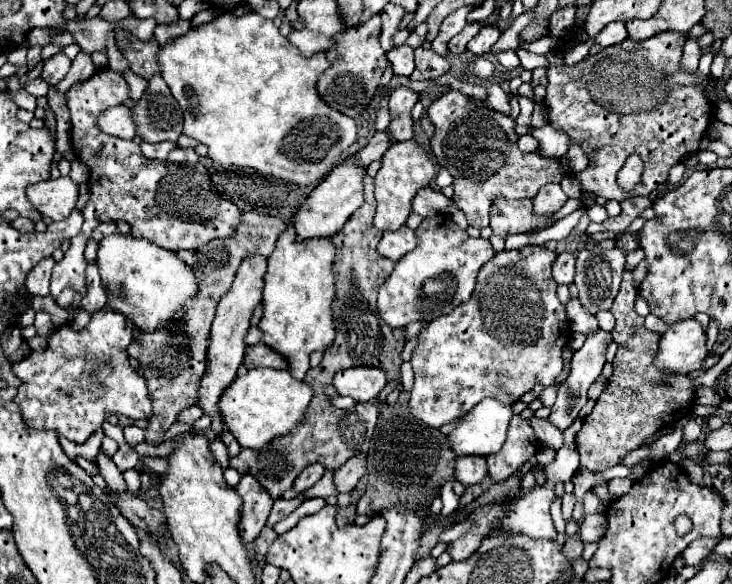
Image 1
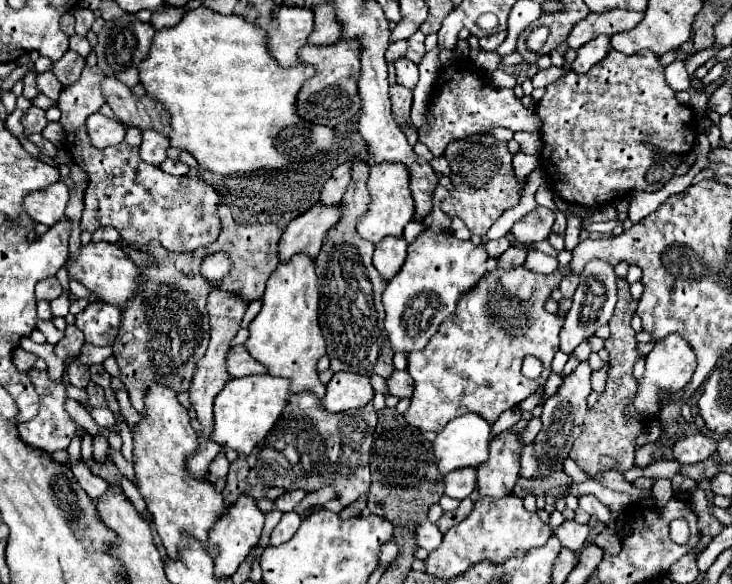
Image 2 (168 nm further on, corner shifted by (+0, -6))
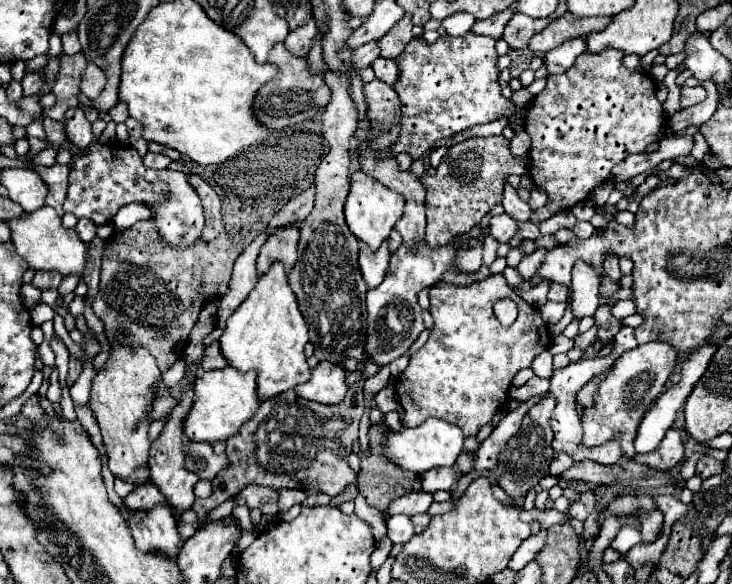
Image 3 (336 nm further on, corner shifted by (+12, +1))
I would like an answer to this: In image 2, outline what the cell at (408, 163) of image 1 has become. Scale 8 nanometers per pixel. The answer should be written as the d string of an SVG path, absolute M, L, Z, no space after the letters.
M378 163L372 167L370 177L368 177L368 191L372 195L370 209L364 217L358 221L358 233L360 237L378 243L386 235L402 237L402 231L406 223L414 217L414 199L410 193L410 175L408 167L402 163Z

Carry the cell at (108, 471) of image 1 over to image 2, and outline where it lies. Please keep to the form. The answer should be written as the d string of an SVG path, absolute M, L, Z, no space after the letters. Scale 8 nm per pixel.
M96 435L94 437L94 461L96 463L104 463L108 459L108 439L104 435Z

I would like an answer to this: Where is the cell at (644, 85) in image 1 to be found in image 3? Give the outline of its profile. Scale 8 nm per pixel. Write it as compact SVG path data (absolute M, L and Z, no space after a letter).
M604 50L600 54L584 52L576 58L570 70L558 76L548 76L546 88L532 100L526 126L526 132L532 138L532 146L528 152L530 178L538 188L546 192L548 202L532 212L530 222L540 224L542 220L562 210L570 210L578 202L586 200L596 184L602 184L610 176L610 170L618 162L622 162L630 154L644 152L648 144L658 140L666 118L662 104L656 100L656 84L646 74L628 70L622 64L622 56L624 54L620 54L620 50Z

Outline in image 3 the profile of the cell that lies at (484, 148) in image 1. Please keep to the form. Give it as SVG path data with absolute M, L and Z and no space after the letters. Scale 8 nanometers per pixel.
M502 134L486 138L470 138L458 146L448 148L448 154L440 160L436 176L422 176L426 188L426 244L446 246L454 236L470 232L492 206L502 202L502 190L510 174L526 174L526 158L516 158L510 152L510 140Z

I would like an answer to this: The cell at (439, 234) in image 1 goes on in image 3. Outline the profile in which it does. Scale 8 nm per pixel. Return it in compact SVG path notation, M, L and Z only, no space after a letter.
M422 242L416 248L416 254L408 254L408 250L404 250L402 246L392 254L384 282L378 288L366 292L368 330L366 330L364 352L368 356L368 362L386 366L392 360L400 358L418 340L420 332L424 330L418 292L422 288L434 286L444 272L448 270L458 272L452 266L452 258L456 258L456 248L452 248L450 244L442 248L430 248L426 242Z

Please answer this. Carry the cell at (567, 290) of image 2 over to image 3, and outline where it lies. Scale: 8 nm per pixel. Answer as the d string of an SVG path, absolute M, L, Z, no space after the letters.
M550 284L548 300L552 300L552 302L566 302L566 300L568 300L568 290L566 290L566 286L560 286L560 284Z

